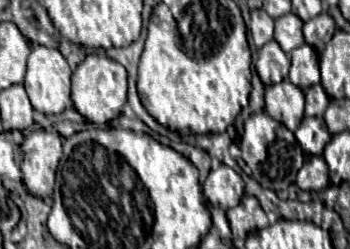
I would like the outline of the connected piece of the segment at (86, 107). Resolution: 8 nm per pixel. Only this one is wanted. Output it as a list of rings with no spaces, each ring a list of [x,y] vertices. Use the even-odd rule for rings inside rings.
[[[88,55],[72,75],[72,101],[76,111],[90,123],[104,125],[116,119],[126,103],[126,69],[110,57]]]

